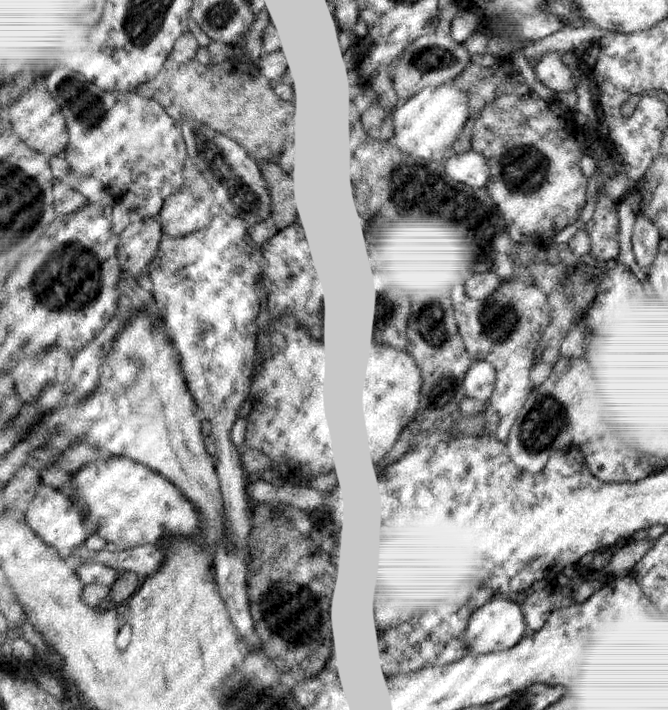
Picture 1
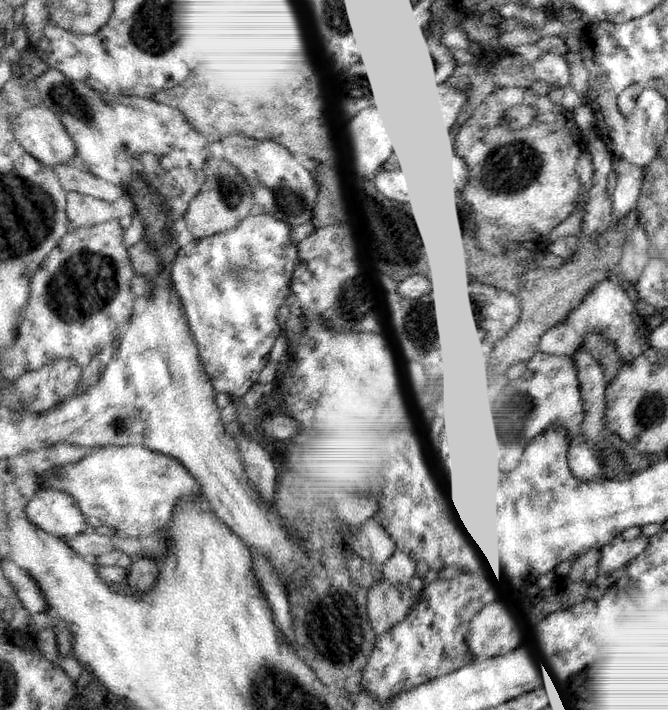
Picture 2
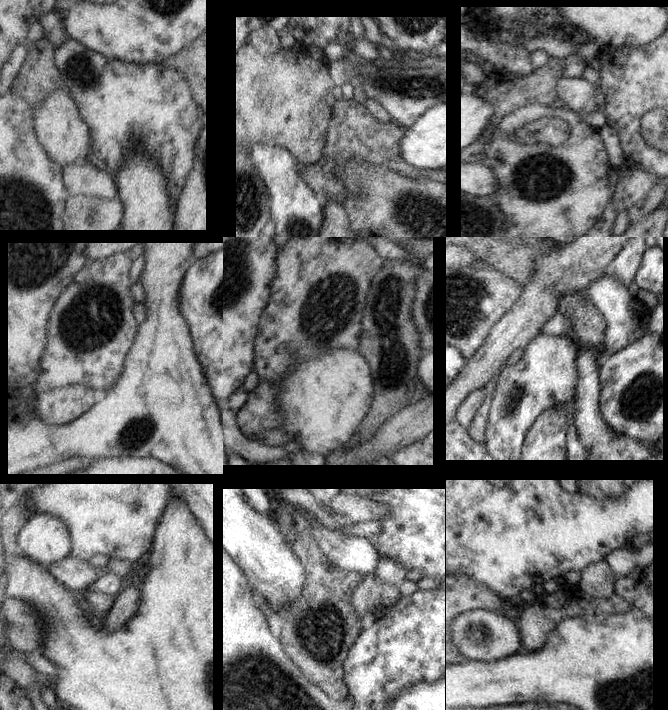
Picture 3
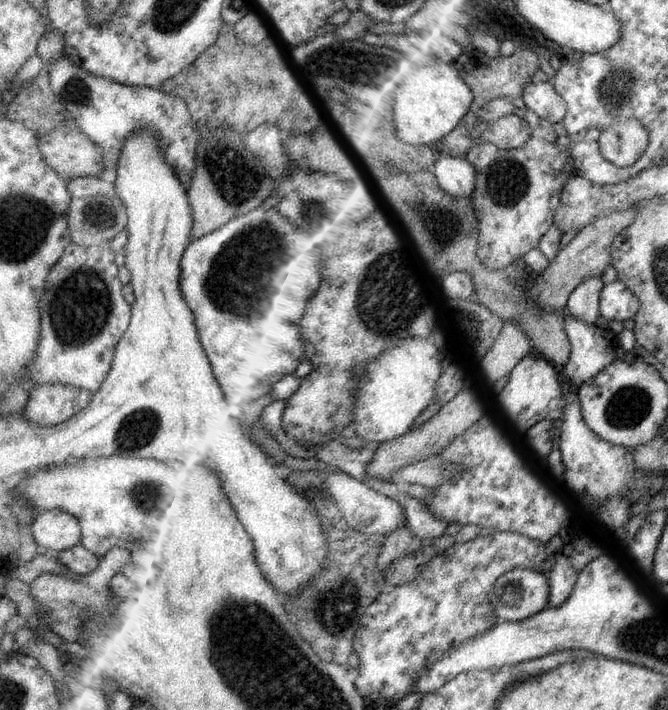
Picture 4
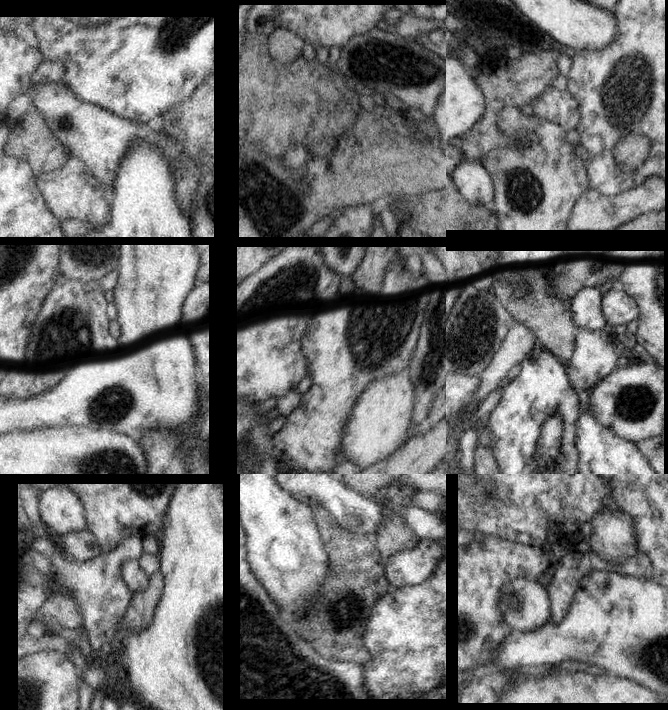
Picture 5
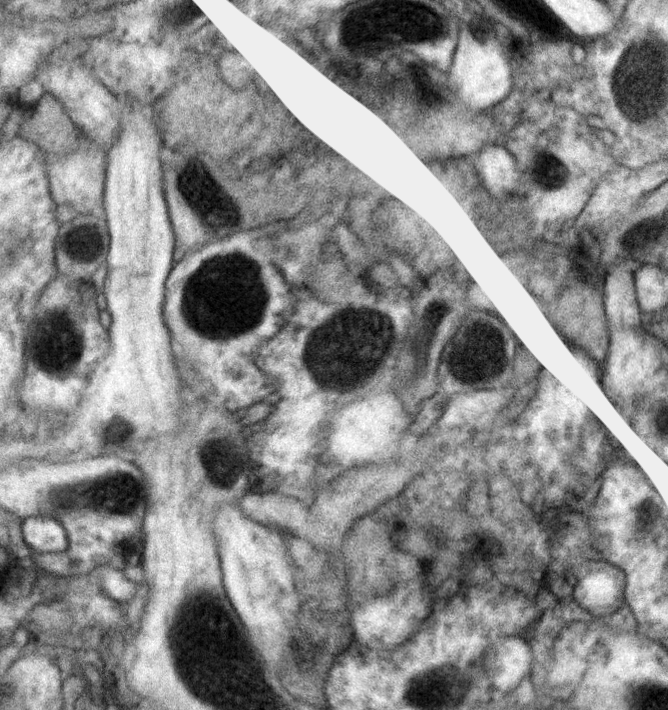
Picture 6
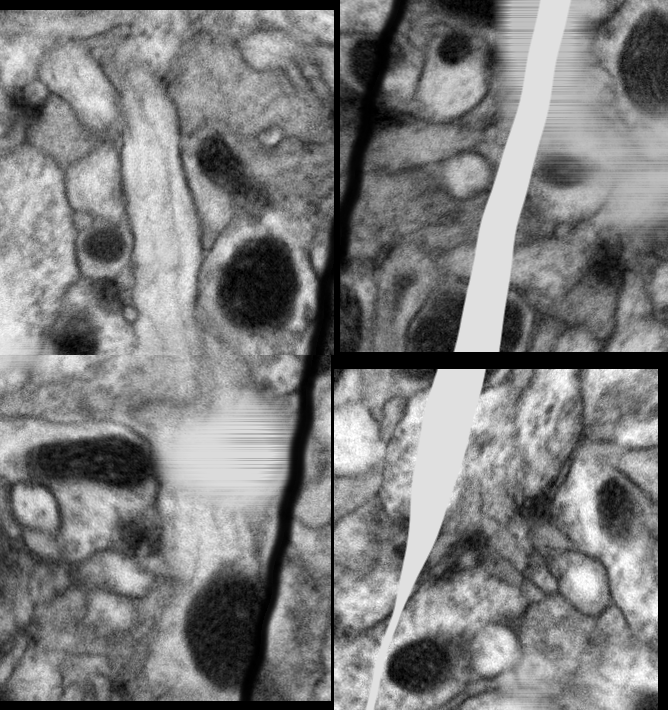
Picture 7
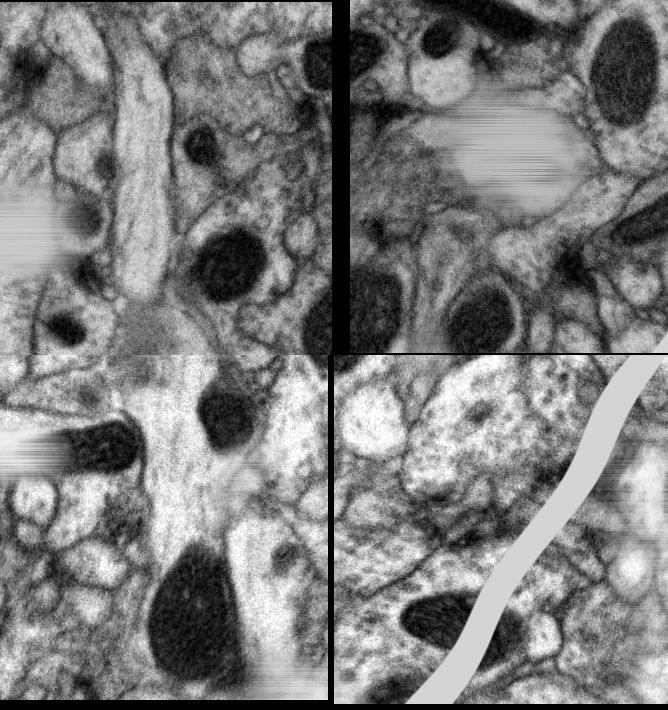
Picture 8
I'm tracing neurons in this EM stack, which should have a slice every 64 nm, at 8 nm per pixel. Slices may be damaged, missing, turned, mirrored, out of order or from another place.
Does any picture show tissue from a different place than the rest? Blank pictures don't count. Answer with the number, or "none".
none

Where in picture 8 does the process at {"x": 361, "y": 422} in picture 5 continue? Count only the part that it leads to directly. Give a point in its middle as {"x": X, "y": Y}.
{"x": 374, "y": 426}

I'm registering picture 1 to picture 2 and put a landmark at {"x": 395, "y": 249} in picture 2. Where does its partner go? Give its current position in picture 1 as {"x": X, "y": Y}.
{"x": 471, "y": 240}

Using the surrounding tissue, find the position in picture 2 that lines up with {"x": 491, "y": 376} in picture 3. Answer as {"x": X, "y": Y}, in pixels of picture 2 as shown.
{"x": 494, "y": 388}

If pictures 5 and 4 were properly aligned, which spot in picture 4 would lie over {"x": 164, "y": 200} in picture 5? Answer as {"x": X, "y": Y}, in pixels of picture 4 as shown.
{"x": 161, "y": 155}

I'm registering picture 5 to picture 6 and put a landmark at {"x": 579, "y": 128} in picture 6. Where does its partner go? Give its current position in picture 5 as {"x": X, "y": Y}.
{"x": 564, "y": 148}

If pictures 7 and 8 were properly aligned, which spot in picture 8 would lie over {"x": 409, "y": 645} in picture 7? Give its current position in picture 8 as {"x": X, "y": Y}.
{"x": 427, "y": 600}

